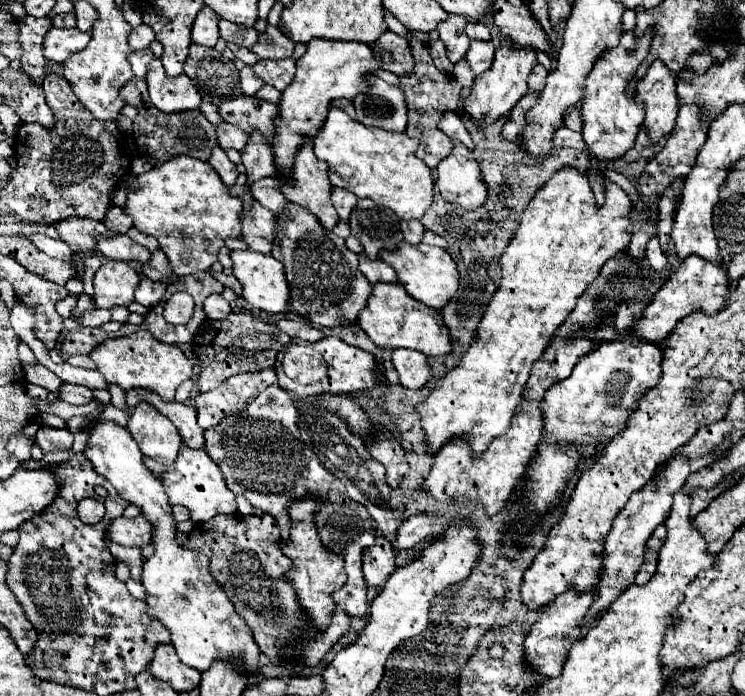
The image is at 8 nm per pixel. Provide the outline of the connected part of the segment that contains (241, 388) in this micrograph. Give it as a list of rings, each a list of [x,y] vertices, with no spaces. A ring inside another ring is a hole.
[[[265,368],[257,372],[241,372],[227,378],[221,386],[211,392],[199,394],[197,402],[197,422],[203,430],[217,426],[225,416],[243,412],[267,386],[277,384],[275,368]]]

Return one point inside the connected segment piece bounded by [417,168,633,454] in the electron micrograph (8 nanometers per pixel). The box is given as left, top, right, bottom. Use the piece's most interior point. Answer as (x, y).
(564, 238)

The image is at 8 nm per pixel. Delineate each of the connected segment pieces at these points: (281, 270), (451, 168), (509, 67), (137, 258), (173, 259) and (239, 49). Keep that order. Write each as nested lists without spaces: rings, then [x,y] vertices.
[[[251,250],[231,252],[231,260],[233,260],[233,276],[241,282],[243,296],[253,308],[269,314],[287,314],[291,310],[291,292],[285,278],[285,266],[281,260],[273,258],[271,254],[267,256]]]
[[[453,142],[453,152],[437,166],[439,194],[465,210],[477,210],[487,200],[487,184],[473,152],[461,142]]]
[[[507,38],[501,46],[495,48],[493,66],[485,74],[475,78],[471,94],[463,102],[463,110],[479,124],[487,124],[497,120],[499,116],[507,116],[511,108],[519,102],[519,98],[527,92],[527,76],[535,64],[537,64],[535,46],[519,46],[517,42]]]
[[[121,234],[117,238],[99,238],[97,250],[101,250],[101,254],[111,260],[131,262],[137,266],[143,266],[151,258],[151,252],[145,246],[135,244],[127,234]]]
[[[175,156],[145,174],[129,186],[125,212],[133,216],[139,232],[151,234],[159,240],[177,276],[187,276],[199,270],[209,270],[217,262],[219,250],[227,238],[241,236],[241,198],[231,196],[223,186],[219,174],[207,164],[191,156]]]
[[[229,44],[229,48],[231,48],[233,54],[235,54],[239,60],[243,60],[245,64],[255,64],[255,62],[259,62],[259,56],[253,54],[249,48],[243,48],[243,46],[237,46],[237,44]]]

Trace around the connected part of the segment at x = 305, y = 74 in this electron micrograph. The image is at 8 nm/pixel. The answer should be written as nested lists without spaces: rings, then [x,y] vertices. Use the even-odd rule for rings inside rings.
[[[313,38],[307,44],[307,52],[297,60],[297,74],[293,82],[283,90],[279,100],[279,122],[273,142],[279,174],[289,174],[293,154],[297,146],[301,146],[303,136],[315,136],[323,126],[331,100],[345,96],[353,100],[357,94],[365,94],[369,90],[369,78],[375,76],[375,70],[381,70],[389,62],[393,62],[391,54],[375,54],[373,46],[365,42]]]

